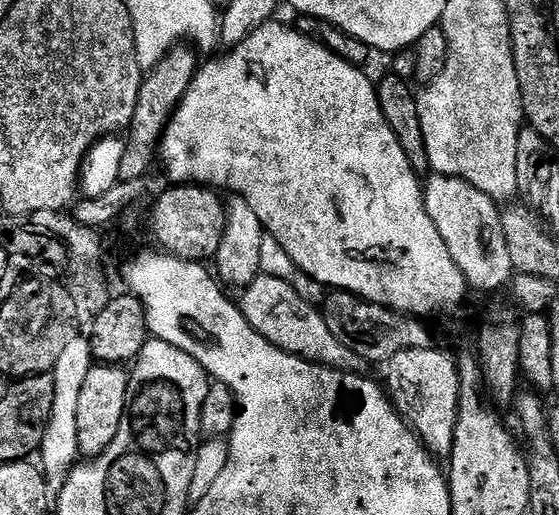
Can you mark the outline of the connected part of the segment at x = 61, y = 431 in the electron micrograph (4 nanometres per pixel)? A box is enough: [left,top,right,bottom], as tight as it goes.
[40,336,96,487]

